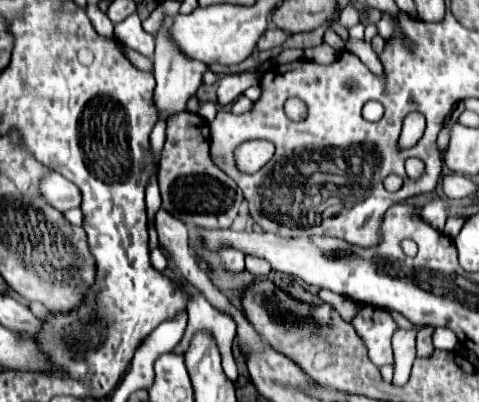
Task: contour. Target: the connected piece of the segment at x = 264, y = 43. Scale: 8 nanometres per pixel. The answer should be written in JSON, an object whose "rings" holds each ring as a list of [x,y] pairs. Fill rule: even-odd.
{"rings":[[[266,29],[266,33],[258,39],[258,45],[256,45],[256,49],[258,51],[264,51],[264,49],[272,49],[272,47],[280,47],[284,41],[286,41],[286,37],[288,37],[288,33],[284,33],[284,31],[280,31],[280,29]]]}

